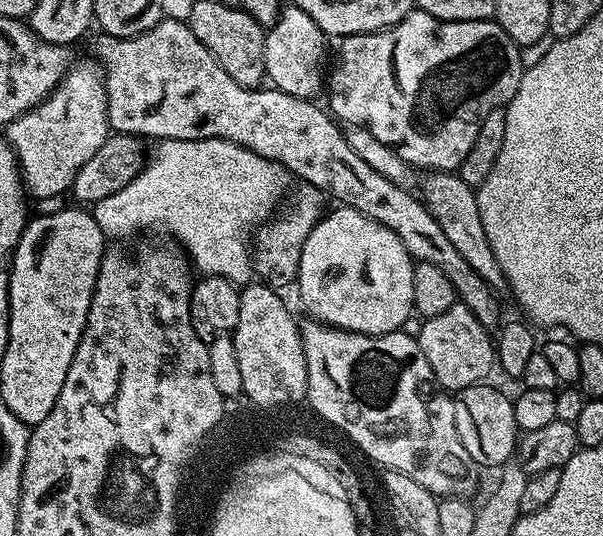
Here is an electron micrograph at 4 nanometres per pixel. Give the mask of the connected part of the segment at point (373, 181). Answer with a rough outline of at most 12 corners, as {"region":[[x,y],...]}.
{"region":[[182,18],[96,34],[107,126],[233,141],[393,229],[458,302],[496,292],[318,102],[242,87]]}

